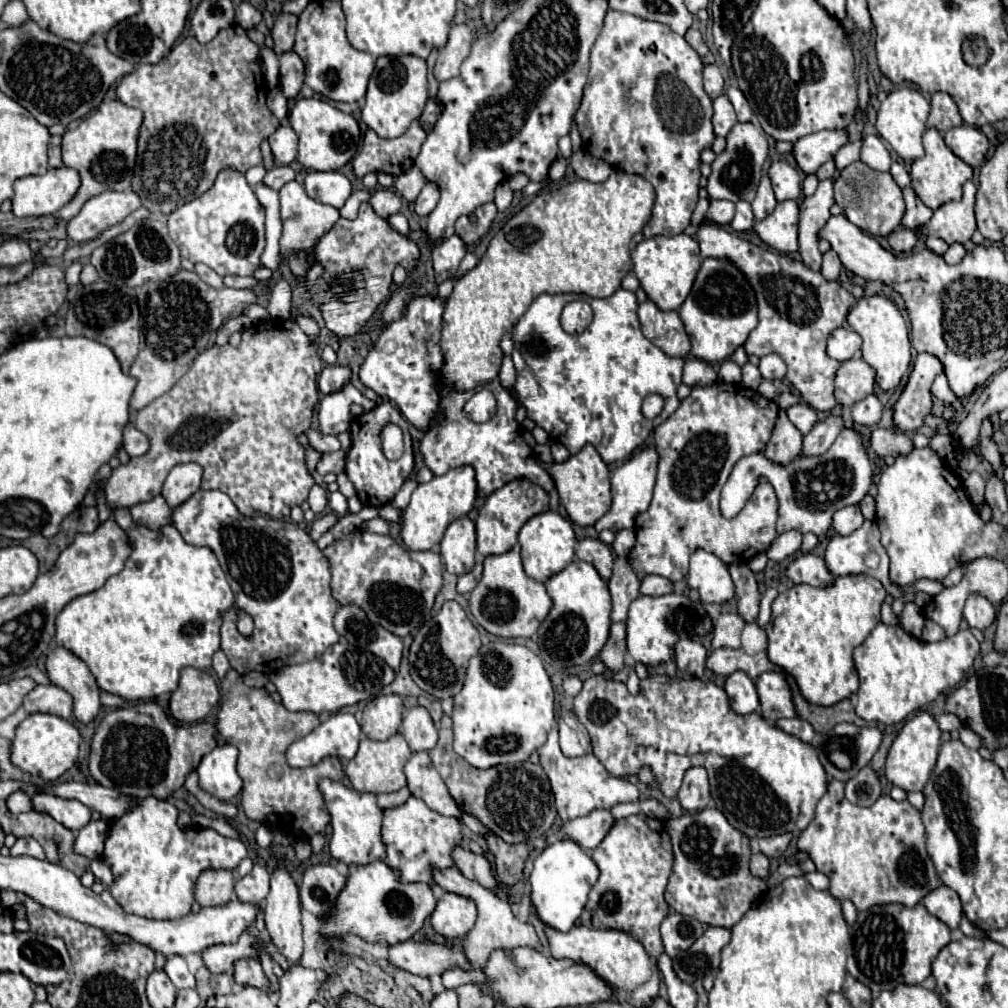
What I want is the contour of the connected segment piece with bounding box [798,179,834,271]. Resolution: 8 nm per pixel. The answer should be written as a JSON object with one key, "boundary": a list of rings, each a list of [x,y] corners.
{"boundary":[[[832,179],[818,183],[818,189],[812,197],[804,197],[800,203],[800,255],[806,267],[820,271],[822,253],[818,251],[818,229],[830,219],[830,207],[834,205]]]}

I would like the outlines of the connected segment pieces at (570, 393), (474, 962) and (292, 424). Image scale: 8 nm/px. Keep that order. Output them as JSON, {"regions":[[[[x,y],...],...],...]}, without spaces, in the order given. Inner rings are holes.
{"regions":[[[[618,289],[608,299],[592,299],[586,295],[540,295],[532,301],[528,311],[520,317],[514,327],[514,347],[522,353],[528,368],[528,375],[538,381],[540,391],[514,391],[516,401],[526,409],[528,419],[532,419],[538,427],[542,427],[552,441],[562,443],[572,455],[578,453],[586,443],[592,443],[596,451],[602,455],[606,463],[624,461],[638,449],[652,429],[670,417],[678,407],[676,389],[680,381],[680,369],[684,367],[684,359],[676,359],[660,351],[652,341],[642,335],[640,321],[638,321],[638,301],[632,291]],[[572,299],[588,301],[594,309],[594,319],[580,335],[570,335],[560,325],[560,313],[564,305]],[[650,393],[658,393],[664,397],[666,407],[662,409],[660,417],[646,419],[642,415],[642,401]]],[[[450,867],[450,869],[444,869],[444,871],[436,871],[434,873],[434,881],[436,885],[440,885],[444,891],[448,893],[456,893],[456,895],[462,895],[462,897],[468,897],[476,903],[476,909],[478,909],[478,919],[476,919],[476,925],[474,929],[464,937],[460,949],[464,953],[464,957],[468,959],[470,963],[470,969],[462,969],[462,967],[454,967],[454,969],[446,969],[442,973],[442,985],[446,989],[456,989],[458,985],[464,985],[464,983],[486,983],[488,977],[484,973],[484,965],[490,957],[490,953],[494,949],[514,949],[514,947],[532,947],[536,951],[544,951],[544,947],[540,945],[538,941],[538,935],[534,931],[534,927],[530,923],[522,923],[514,917],[514,913],[510,911],[510,903],[496,897],[494,893],[490,893],[488,889],[484,889],[482,885],[478,885],[476,881],[470,881],[466,879],[456,867]]],[[[270,319],[270,323],[264,323],[264,325],[268,325],[268,327],[264,327],[264,331],[262,331],[262,327],[248,327],[248,329],[244,329],[242,331],[242,341],[236,347],[226,345],[226,347],[210,347],[210,349],[206,349],[196,359],[192,369],[168,393],[164,393],[162,397],[154,399],[150,405],[146,405],[144,409],[140,409],[136,413],[136,421],[134,423],[136,423],[136,427],[142,433],[146,433],[150,437],[152,445],[150,445],[150,451],[144,457],[134,457],[134,459],[130,459],[130,463],[120,465],[120,467],[116,467],[112,471],[112,477],[104,485],[104,493],[106,493],[108,505],[112,509],[114,507],[132,507],[136,503],[150,501],[152,497],[156,497],[160,493],[168,471],[174,465],[178,465],[178,463],[190,463],[190,461],[202,465],[202,469],[204,469],[204,489],[220,489],[220,491],[224,491],[236,503],[240,513],[244,513],[246,509],[252,509],[252,511],[264,513],[264,515],[274,517],[274,519],[286,519],[290,515],[290,509],[300,505],[308,497],[308,491],[312,489],[314,479],[312,479],[312,475],[306,469],[304,447],[298,443],[298,435],[306,433],[310,423],[312,423],[312,411],[314,411],[314,405],[318,403],[318,381],[316,379],[318,379],[318,373],[322,371],[322,361],[318,357],[318,351],[310,345],[310,337],[300,329],[298,323],[292,323],[288,319]]]]}

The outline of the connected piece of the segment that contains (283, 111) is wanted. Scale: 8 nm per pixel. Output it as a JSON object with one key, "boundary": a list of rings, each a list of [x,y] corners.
{"boundary":[[[276,87],[276,89],[272,89],[268,93],[268,107],[278,119],[286,119],[286,115],[288,115],[288,99],[284,97],[280,87]]]}

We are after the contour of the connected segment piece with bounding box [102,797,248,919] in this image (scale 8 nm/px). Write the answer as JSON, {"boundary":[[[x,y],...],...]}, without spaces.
{"boundary":[[[146,797],[136,809],[126,813],[124,817],[116,819],[110,825],[110,833],[104,841],[102,861],[110,867],[112,875],[116,877],[114,885],[110,887],[112,897],[118,901],[118,905],[124,911],[130,911],[134,915],[142,915],[148,919],[178,919],[190,913],[190,907],[194,903],[194,887],[196,879],[204,869],[220,869],[230,867],[236,869],[244,857],[248,857],[248,851],[242,841],[222,837],[214,829],[186,829],[182,831],[176,825],[178,809],[170,805],[168,801],[160,801],[156,797]]]}

